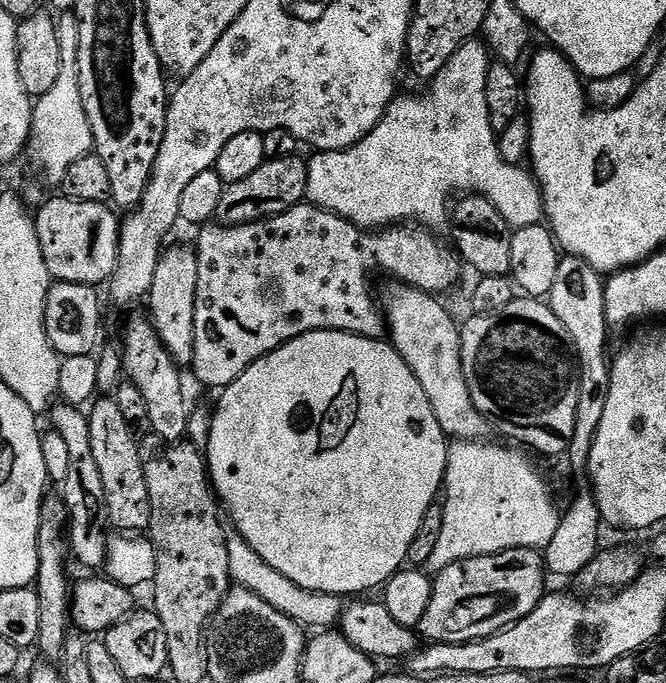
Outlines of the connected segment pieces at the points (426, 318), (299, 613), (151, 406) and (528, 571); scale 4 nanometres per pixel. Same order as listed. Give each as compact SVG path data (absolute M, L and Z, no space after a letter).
M399 282L389 283L389 288L385 290L384 296L382 292L382 311L384 319L386 321L386 332L390 337L390 343L392 347L398 350L398 354L406 362L406 366L410 366L410 370L414 370L414 378L418 378L419 384L422 386L422 390L426 390L426 398L430 398L430 407L434 410L434 418L438 418L438 426L442 426L445 436L451 438L453 441L459 442L461 440L479 440L483 441L491 432L494 432L494 425L492 421L487 420L483 414L478 410L478 406L474 406L474 398L470 398L470 386L466 386L466 370L462 366L462 342L460 341L460 329L461 325L456 324L454 317L448 313L448 308L443 304L443 299L437 298L431 292L424 292L420 288L411 288L408 284L401 284Z
M235 526L225 527L224 533L226 534L226 554L230 558L230 574L233 585L250 590L250 594L258 594L258 598L262 598L262 602L270 602L276 610L286 614L295 624L305 630L332 630L339 625L340 616L346 607L345 601L341 597L325 592L306 590L306 586L298 586L298 582L290 582L290 578L286 578L286 574L278 574L278 570L274 570L274 566L270 566L266 562L266 558L262 558L262 554L258 554L258 550L254 550L254 546L250 546L250 542L246 542L246 538L242 538L242 534Z
M147 315L129 318L124 340L124 376L142 392L149 411L152 432L167 440L183 441L188 435L190 407L188 408L188 400L184 397L184 388L180 385L181 365L164 349L164 344L158 338L156 328Z
M511 548L493 556L454 562L435 573L430 607L418 629L433 644L461 644L481 640L516 624L546 595L544 557L534 548Z

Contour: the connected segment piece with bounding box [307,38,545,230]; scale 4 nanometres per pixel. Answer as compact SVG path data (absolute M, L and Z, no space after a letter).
M483 39L466 41L432 79L429 92L421 96L401 95L393 100L378 126L374 126L374 130L366 134L355 148L316 152L314 158L308 160L307 199L317 208L325 208L365 230L383 230L393 222L415 222L440 230L450 220L448 192L486 197L494 202L498 214L502 214L504 221L514 230L541 223L545 214L540 184L527 167L508 164L506 158L502 158L498 134L492 129L490 110L486 106L489 63L490 49Z

